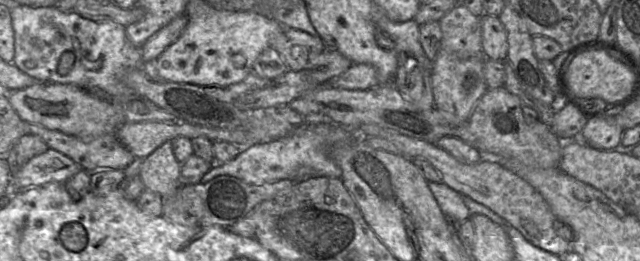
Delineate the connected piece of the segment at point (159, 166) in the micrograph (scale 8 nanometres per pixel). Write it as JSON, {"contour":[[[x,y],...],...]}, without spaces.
{"contour":[[[166,141],[143,159],[139,176],[146,189],[162,197],[180,188],[181,163],[175,158],[172,141]]]}

